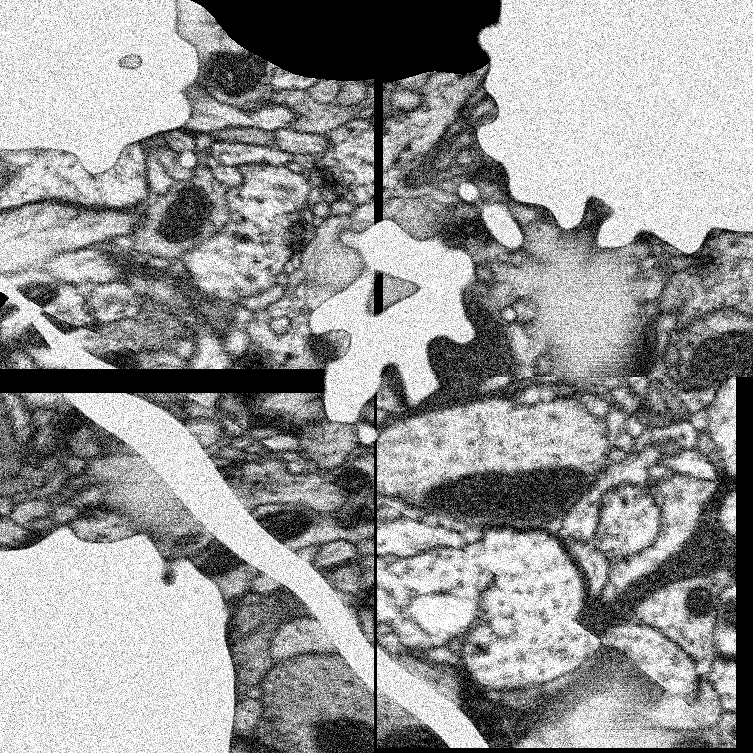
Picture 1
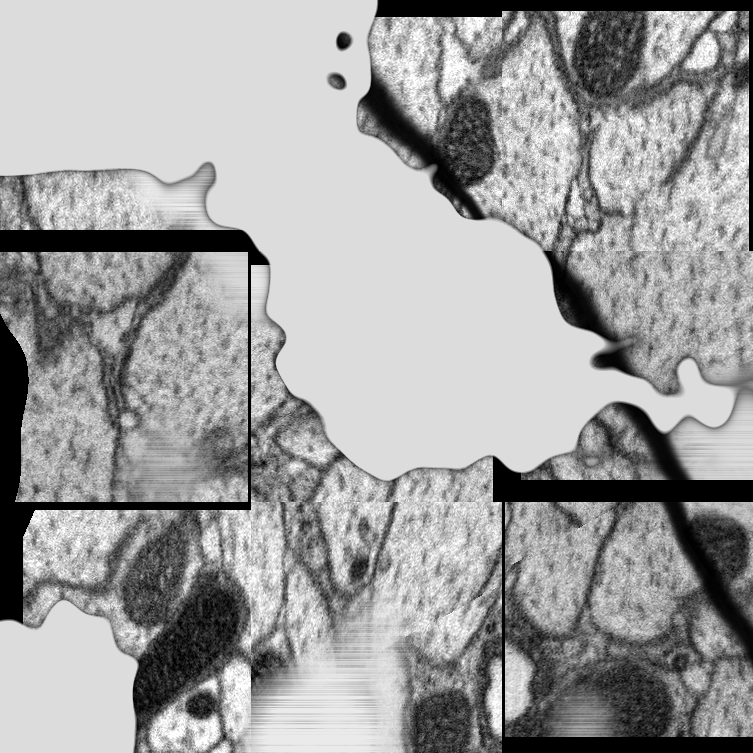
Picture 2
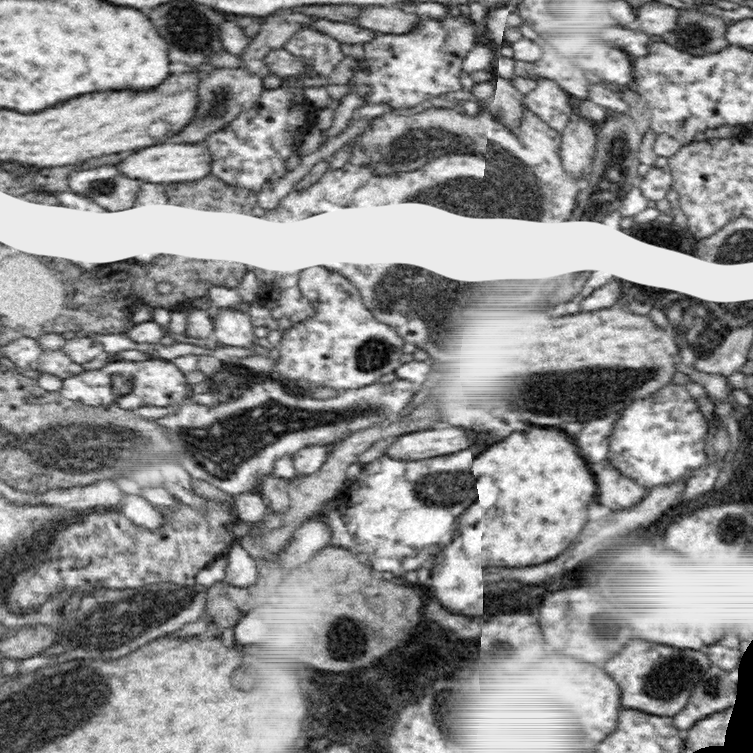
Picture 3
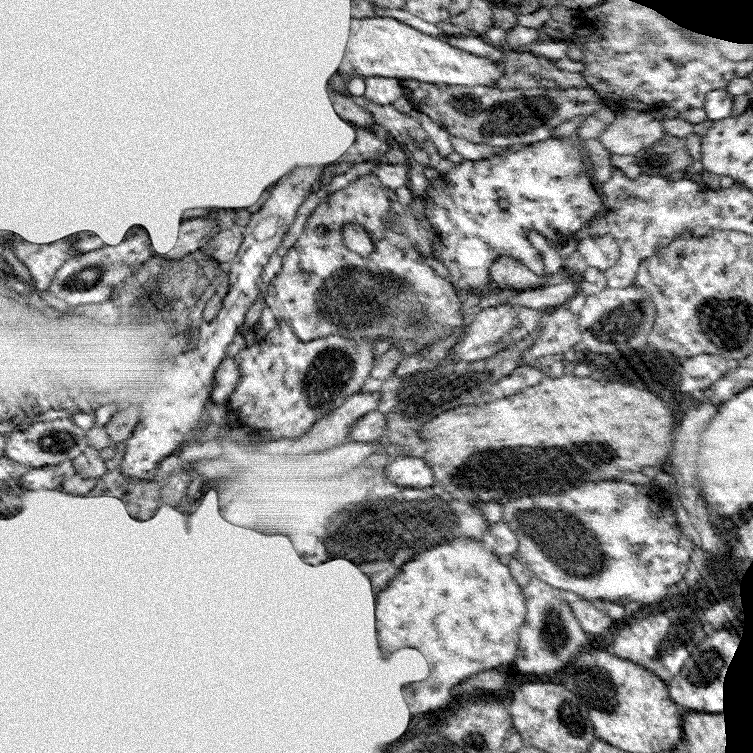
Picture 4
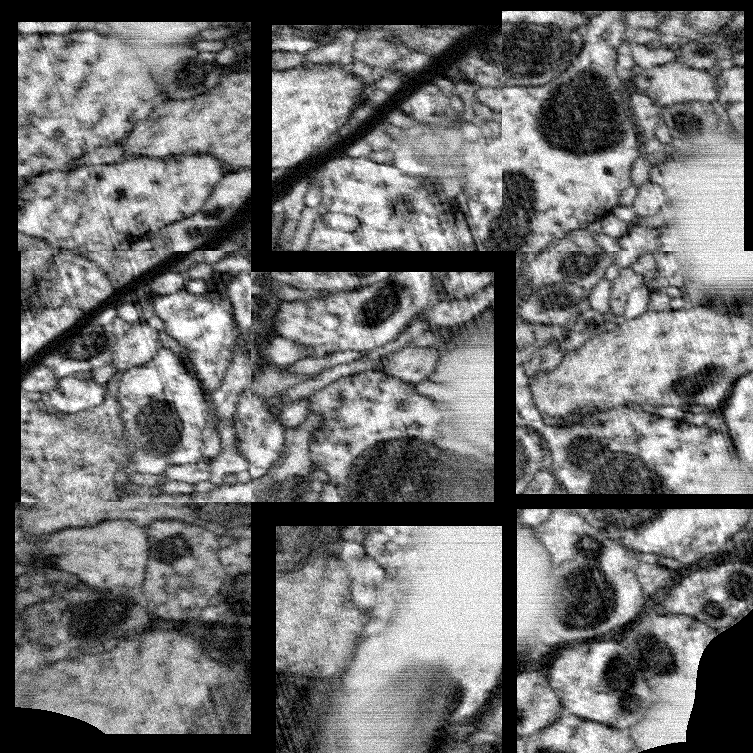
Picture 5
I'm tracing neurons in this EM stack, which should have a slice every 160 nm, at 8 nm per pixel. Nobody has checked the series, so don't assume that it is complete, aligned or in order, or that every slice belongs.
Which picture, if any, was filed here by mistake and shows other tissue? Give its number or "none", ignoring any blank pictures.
2

